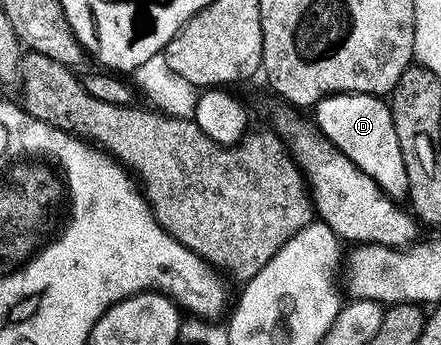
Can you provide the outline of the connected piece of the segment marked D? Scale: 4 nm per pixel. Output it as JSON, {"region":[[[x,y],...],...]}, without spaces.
{"region":[[[335,92],[314,104],[313,119],[324,138],[341,149],[362,172],[369,174],[386,196],[396,202],[407,200],[409,178],[405,174],[405,158],[401,142],[397,142],[390,103],[382,95]]]}

